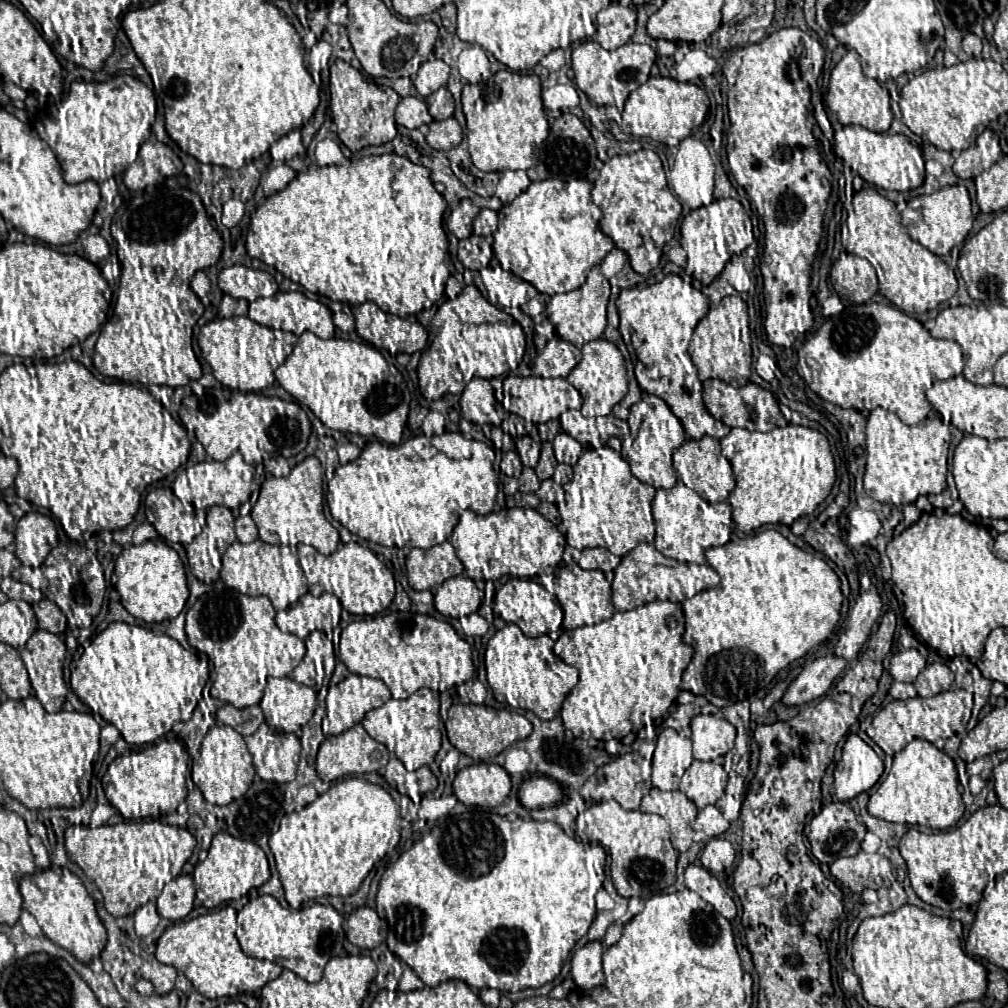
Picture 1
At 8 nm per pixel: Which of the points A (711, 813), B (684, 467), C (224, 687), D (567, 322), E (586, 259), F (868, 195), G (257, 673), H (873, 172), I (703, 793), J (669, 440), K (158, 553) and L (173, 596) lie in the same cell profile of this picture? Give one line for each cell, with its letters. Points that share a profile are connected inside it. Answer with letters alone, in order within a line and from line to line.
A
B
C G
D
E
F
H
I
J
K L

